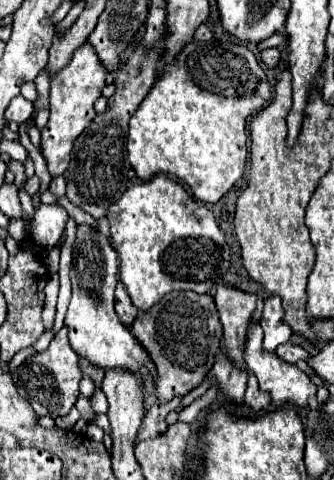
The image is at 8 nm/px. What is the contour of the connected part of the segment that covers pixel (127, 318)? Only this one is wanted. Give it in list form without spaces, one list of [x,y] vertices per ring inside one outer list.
[[[118,283],[118,287],[116,287],[116,313],[120,315],[122,323],[128,327],[132,325],[132,321],[138,315],[138,307],[128,299],[128,291],[126,291],[124,283]]]

